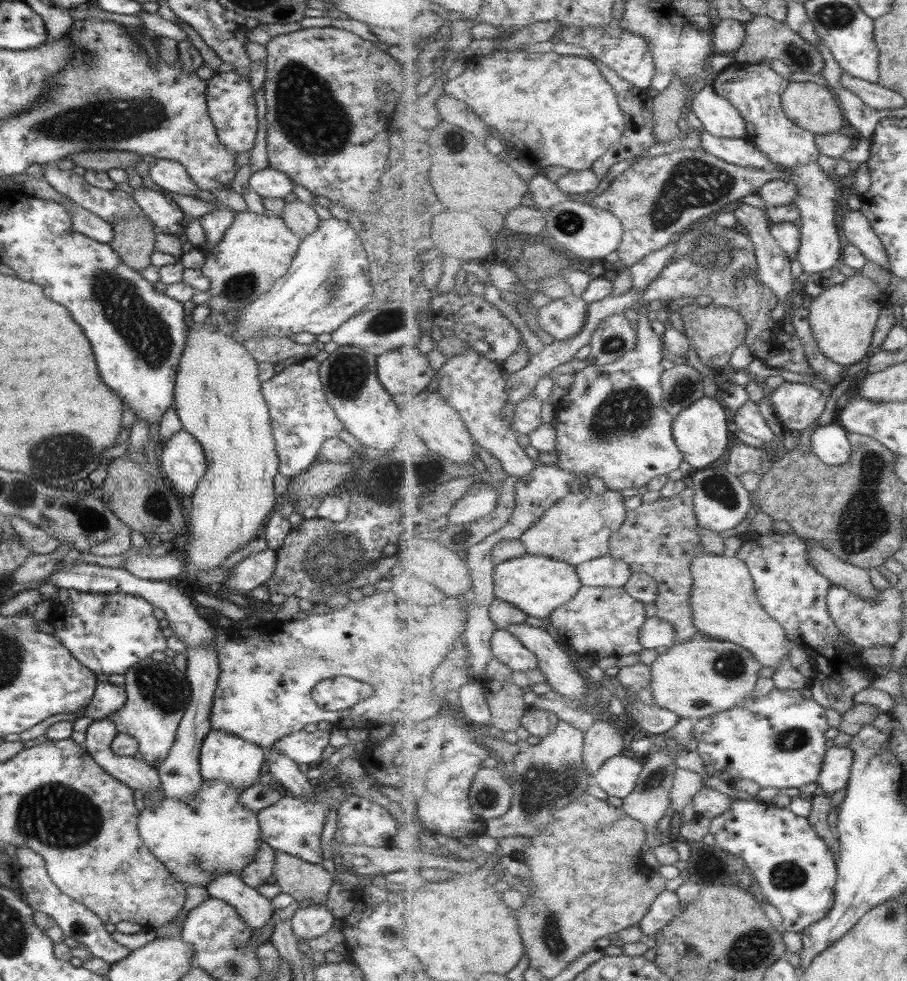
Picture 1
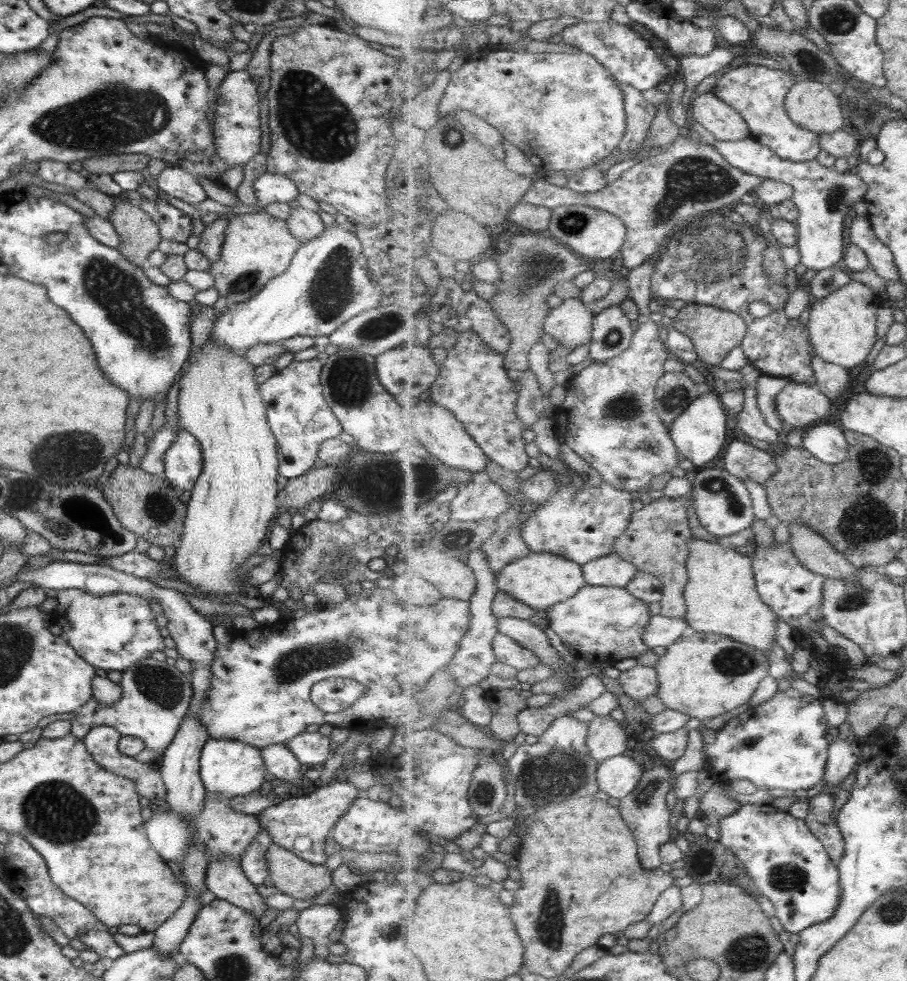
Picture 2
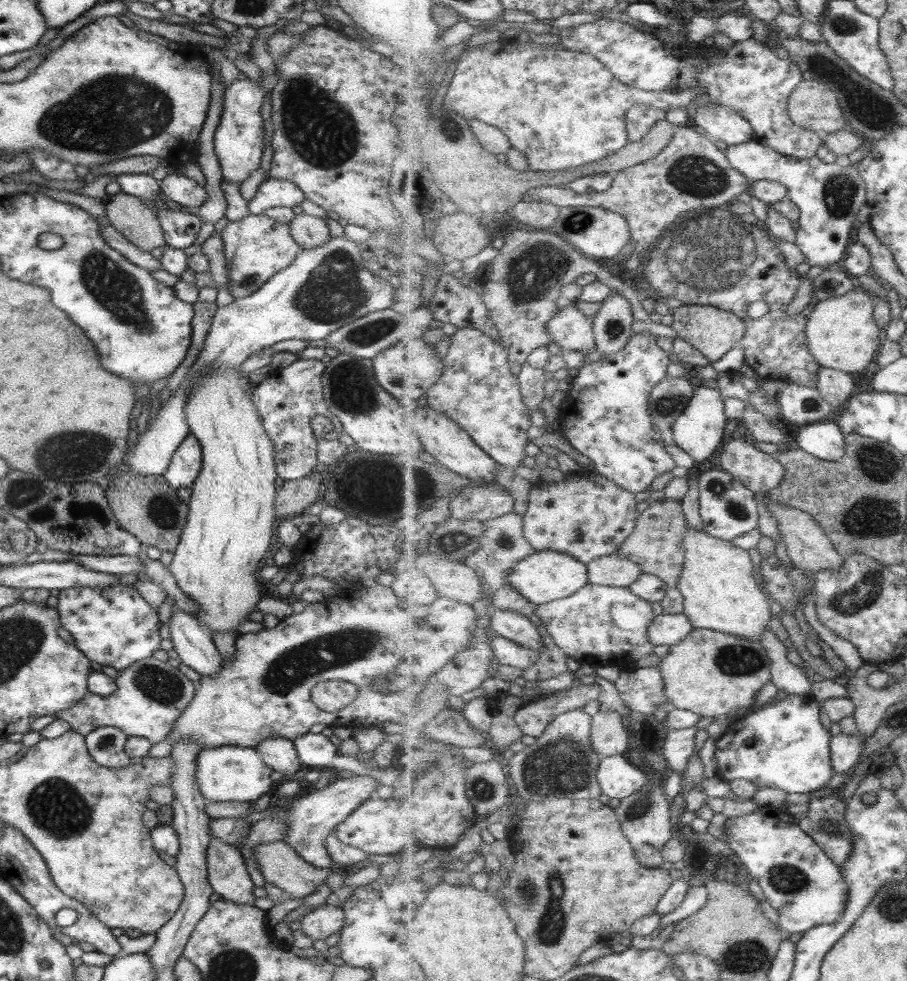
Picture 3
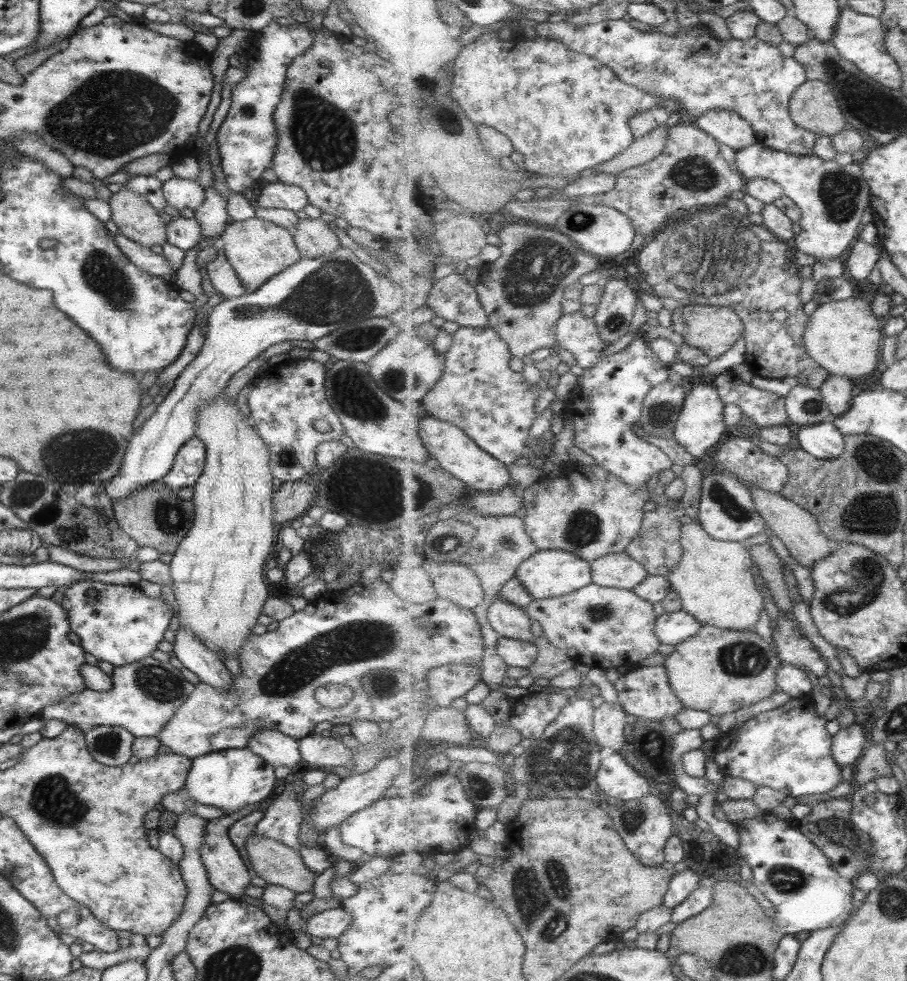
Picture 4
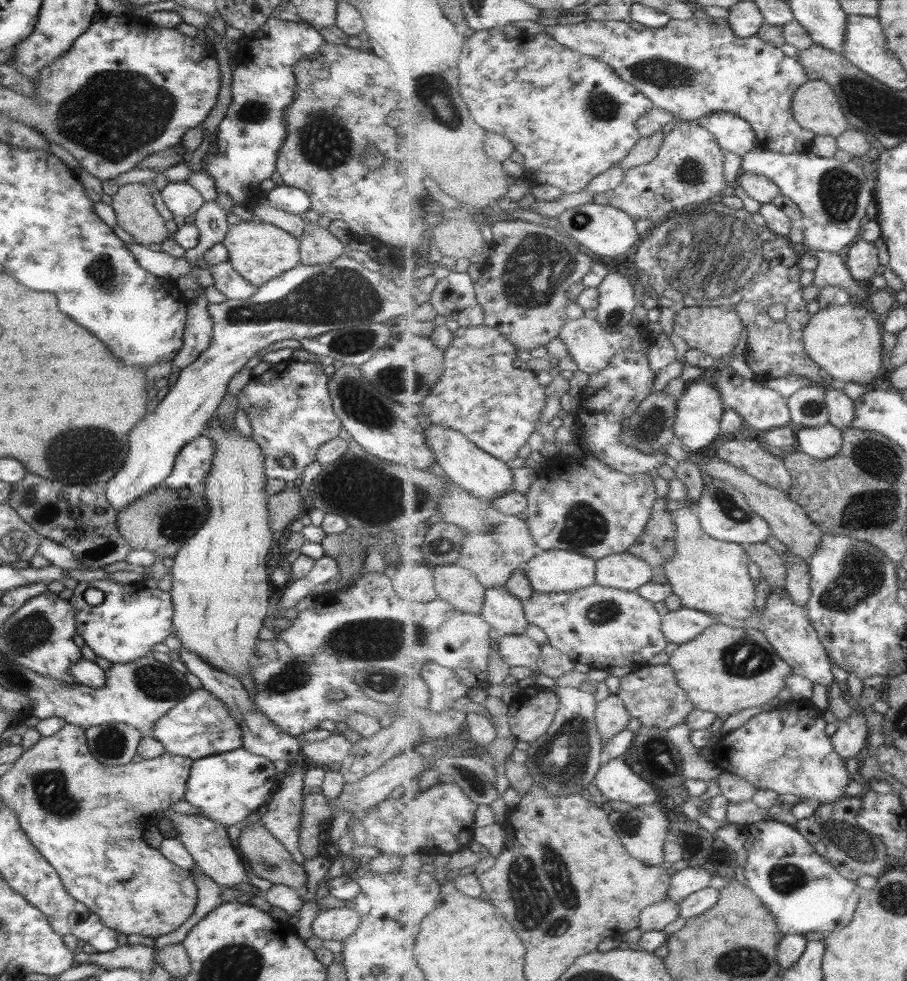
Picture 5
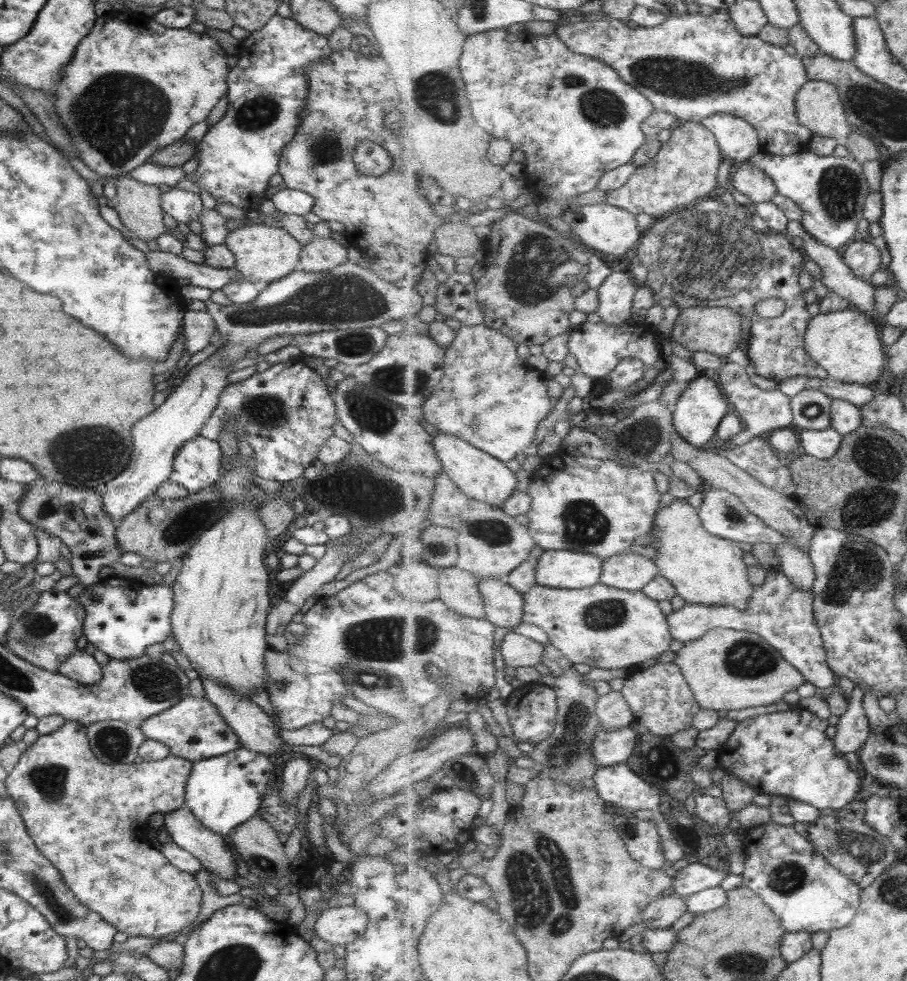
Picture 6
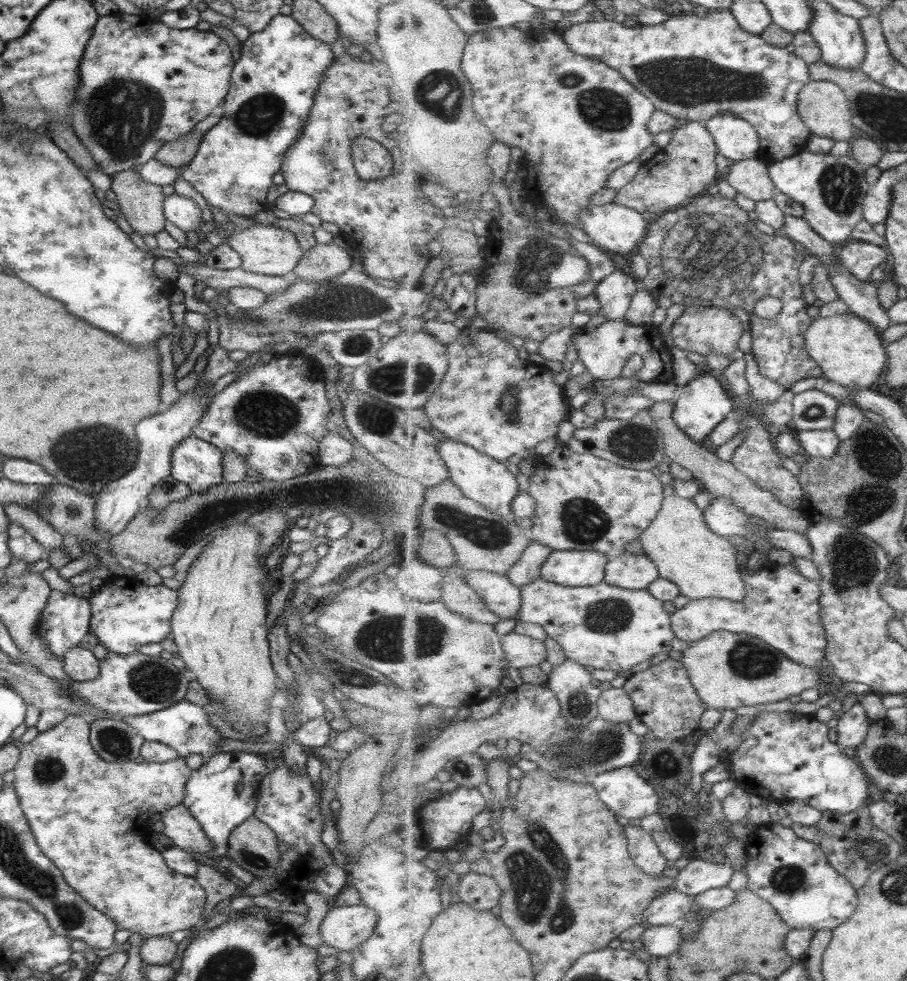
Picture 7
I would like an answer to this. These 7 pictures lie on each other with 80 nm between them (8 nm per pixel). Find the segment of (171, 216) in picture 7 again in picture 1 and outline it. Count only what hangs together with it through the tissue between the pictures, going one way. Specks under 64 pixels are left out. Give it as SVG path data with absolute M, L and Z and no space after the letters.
M155 159L148 168L150 179L167 193L177 193L195 197L198 188L186 173L180 162L174 160Z

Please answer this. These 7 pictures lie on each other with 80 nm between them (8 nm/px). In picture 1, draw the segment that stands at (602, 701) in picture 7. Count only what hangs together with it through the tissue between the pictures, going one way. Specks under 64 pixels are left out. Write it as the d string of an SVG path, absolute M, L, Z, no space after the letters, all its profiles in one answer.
M595 720L585 732L584 758L586 767L593 776L608 758L626 753L621 732L603 720Z

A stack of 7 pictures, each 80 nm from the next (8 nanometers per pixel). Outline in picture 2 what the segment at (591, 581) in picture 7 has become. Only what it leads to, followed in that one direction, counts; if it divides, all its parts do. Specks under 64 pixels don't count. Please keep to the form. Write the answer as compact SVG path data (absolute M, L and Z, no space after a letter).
M531 551L530 555L503 568L501 576L496 576L496 586L498 590L504 590L509 596L543 613L550 606L575 596L587 586L587 578L583 566L573 560L555 553Z

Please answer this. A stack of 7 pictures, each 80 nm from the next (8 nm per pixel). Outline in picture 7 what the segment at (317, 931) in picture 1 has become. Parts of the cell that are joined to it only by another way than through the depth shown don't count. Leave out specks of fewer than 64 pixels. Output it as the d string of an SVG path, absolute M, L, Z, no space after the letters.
M362 905L327 906L319 935L323 944L338 952L351 952L369 938L375 922L375 913Z

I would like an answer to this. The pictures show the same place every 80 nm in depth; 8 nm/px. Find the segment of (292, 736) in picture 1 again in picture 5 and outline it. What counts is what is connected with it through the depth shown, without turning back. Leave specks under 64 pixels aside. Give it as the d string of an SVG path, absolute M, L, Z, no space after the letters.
M329 735L327 738L309 741L300 744L300 758L307 758L313 766L329 768L329 764L335 767L346 757L349 756L351 744L343 735Z

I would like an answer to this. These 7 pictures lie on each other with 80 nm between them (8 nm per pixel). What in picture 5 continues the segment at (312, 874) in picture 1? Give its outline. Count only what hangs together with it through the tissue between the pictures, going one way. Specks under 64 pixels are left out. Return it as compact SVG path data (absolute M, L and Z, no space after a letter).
M259 820L244 826L238 848L247 858L252 875L298 891L305 888L307 877L303 866L296 863L288 849L273 838Z

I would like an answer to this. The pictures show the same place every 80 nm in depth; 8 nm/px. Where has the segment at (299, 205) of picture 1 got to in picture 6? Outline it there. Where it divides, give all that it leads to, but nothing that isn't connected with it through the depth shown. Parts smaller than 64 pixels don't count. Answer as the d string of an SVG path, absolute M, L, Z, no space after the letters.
M313 236L311 242L301 246L295 270L307 272L329 270L329 268L347 261L346 254L345 246L335 242L333 238Z

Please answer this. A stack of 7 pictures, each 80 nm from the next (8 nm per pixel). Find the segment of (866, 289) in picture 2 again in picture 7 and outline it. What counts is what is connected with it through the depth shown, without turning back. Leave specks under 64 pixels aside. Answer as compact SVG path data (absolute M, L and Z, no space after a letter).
M853 312L817 317L807 332L808 352L824 370L830 381L838 382L847 388L860 386L867 388L875 384L888 366L888 352L885 352L881 338L875 334L875 326Z

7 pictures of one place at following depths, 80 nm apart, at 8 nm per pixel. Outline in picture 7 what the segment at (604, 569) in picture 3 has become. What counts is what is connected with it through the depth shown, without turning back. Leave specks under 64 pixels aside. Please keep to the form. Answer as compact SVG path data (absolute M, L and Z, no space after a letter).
M624 552L607 564L604 582L631 590L645 590L659 578L658 566L651 557Z

